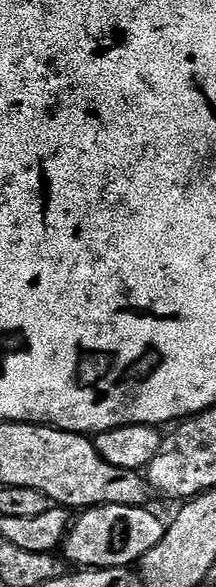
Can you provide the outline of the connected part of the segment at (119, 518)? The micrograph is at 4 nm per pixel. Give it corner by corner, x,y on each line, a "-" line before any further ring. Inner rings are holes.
106,505
89,507
75,516
74,526
62,544
62,555
69,564
77,563
80,569
102,567
132,567
139,564
158,541
162,541
166,530
165,520
160,520
147,506

